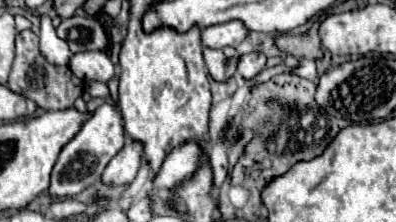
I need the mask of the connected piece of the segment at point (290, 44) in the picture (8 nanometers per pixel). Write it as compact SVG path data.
M317 25L311 27L305 35L279 35L277 37L277 47L283 53L295 55L295 57L305 57L305 59L321 59L323 57L323 47L317 35Z

